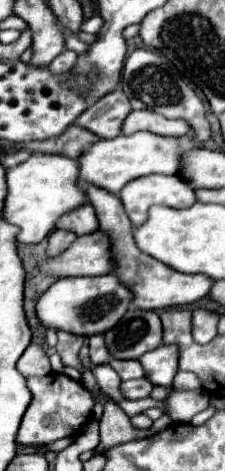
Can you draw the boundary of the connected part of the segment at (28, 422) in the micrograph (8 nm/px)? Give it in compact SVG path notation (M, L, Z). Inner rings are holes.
M66 374L28 378L28 388L32 392L32 402L18 428L18 434L16 434L18 444L42 446L52 440L68 438L70 432L78 432L92 418L92 408L94 408L92 394L80 382L68 378Z

